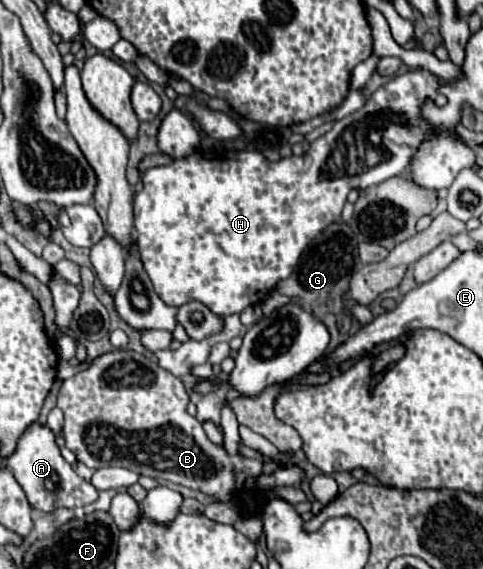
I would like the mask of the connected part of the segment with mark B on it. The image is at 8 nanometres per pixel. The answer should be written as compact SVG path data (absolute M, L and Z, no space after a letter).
M116 349L96 357L86 371L64 379L58 391L58 407L64 411L62 435L66 439L66 447L80 463L92 469L108 465L124 467L138 475L160 477L190 489L204 491L220 501L228 501L234 493L234 471L244 471L252 477L258 477L262 475L262 463L258 459L242 459L238 455L228 457L224 447L210 443L198 419L188 415L188 403L188 393L178 377L162 369L158 363L152 363L144 355L126 349Z

